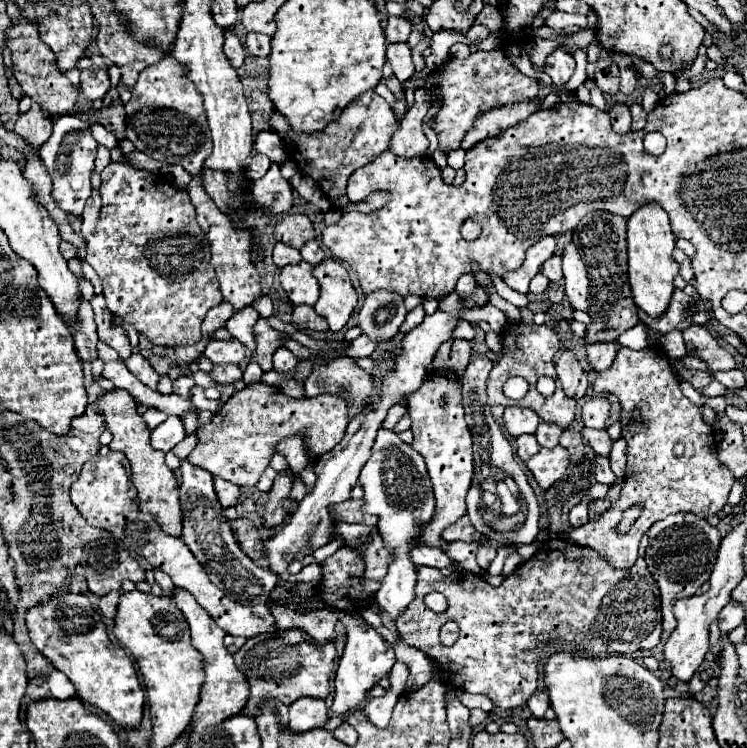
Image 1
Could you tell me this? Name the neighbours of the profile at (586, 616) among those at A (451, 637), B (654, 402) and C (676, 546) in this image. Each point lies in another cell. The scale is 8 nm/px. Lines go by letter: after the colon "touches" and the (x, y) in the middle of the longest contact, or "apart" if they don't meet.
A: touches (458, 633)
B: touches (598, 554)
C: touches (659, 599)

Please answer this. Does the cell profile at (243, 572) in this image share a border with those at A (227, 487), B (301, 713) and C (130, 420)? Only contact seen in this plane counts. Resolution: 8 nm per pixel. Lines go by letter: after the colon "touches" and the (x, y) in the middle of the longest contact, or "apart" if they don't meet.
A: touches (216, 495)
B: apart
C: touches (179, 503)

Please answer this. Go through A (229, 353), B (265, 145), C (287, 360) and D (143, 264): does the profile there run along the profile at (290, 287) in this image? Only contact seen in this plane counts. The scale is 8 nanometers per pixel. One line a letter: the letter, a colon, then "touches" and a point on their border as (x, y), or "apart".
A: apart
B: apart
C: apart
D: apart

